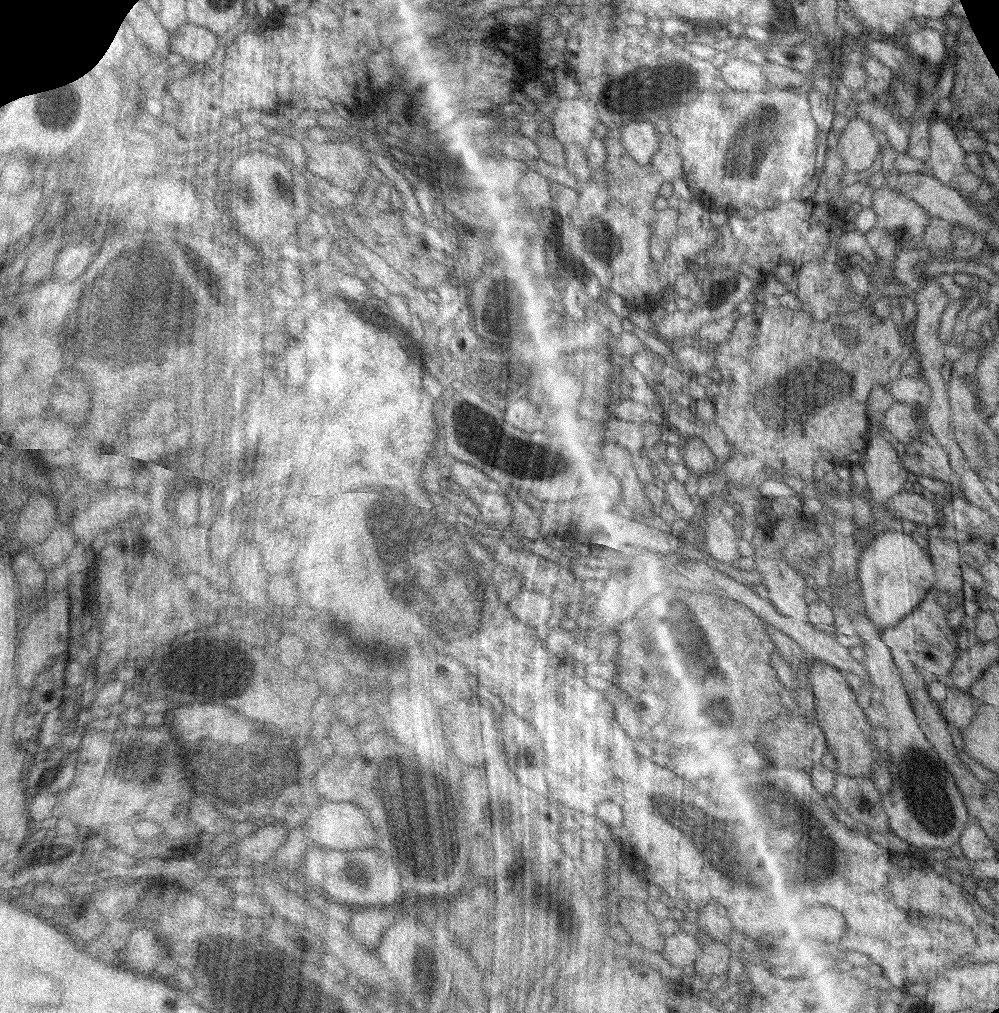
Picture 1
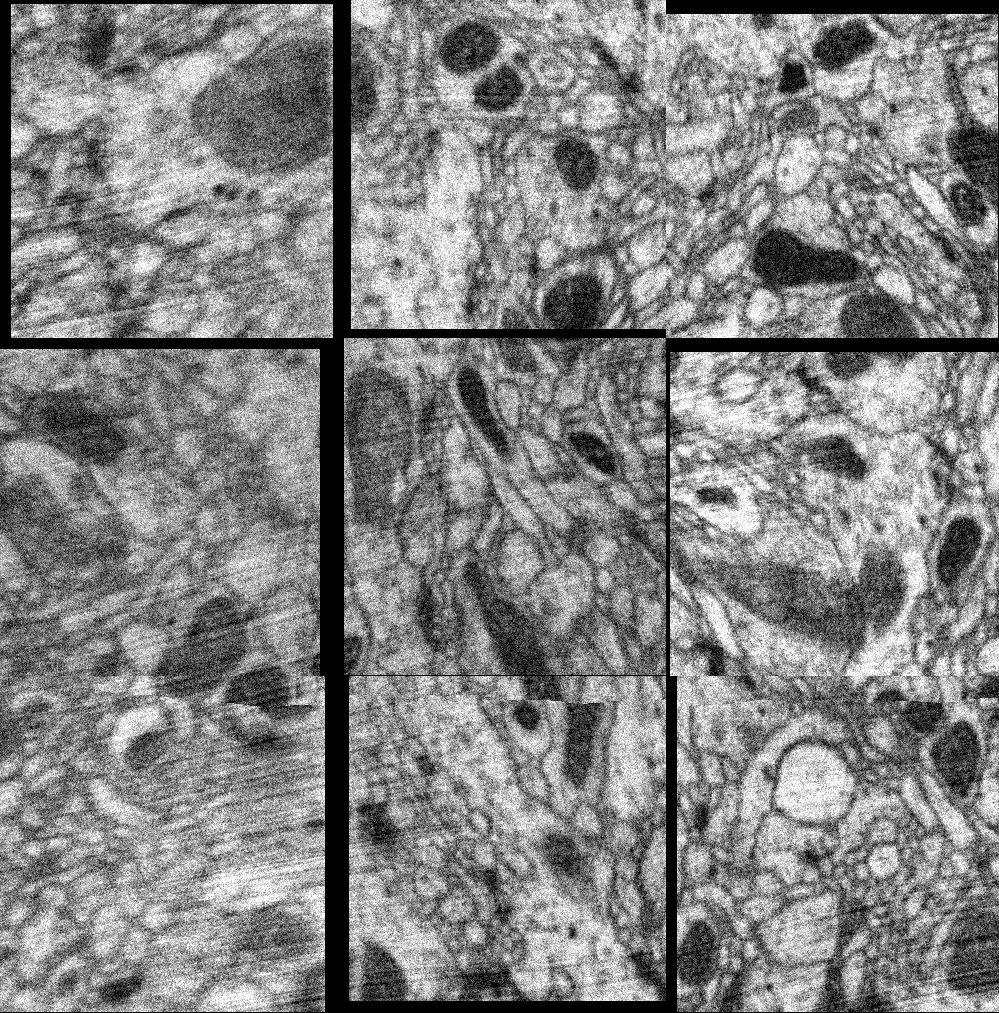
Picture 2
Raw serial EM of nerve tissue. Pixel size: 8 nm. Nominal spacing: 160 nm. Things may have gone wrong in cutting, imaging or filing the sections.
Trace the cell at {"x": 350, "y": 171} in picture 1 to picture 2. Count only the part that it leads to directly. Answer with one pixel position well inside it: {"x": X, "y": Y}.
{"x": 600, "y": 111}

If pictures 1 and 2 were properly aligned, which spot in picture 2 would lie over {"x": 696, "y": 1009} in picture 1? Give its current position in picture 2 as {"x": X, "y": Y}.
{"x": 419, "y": 935}

